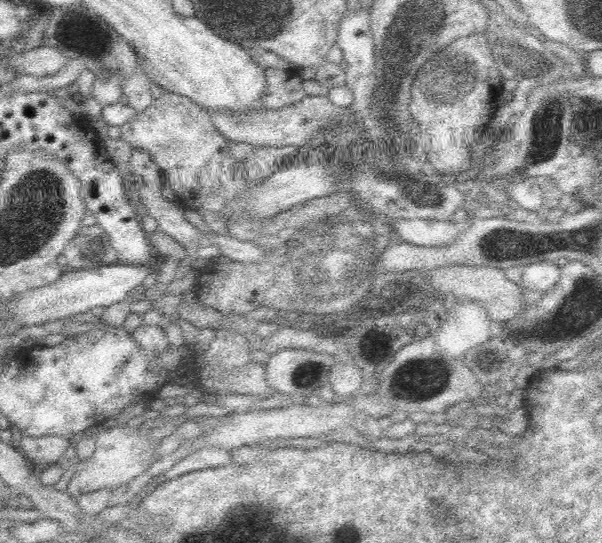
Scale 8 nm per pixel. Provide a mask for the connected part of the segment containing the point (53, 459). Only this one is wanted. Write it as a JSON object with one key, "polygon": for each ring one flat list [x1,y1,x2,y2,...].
{"polygon":[[22,435,20,446,27,453,33,467,46,467,58,463,70,444,69,439,63,435,45,435,43,437]]}

